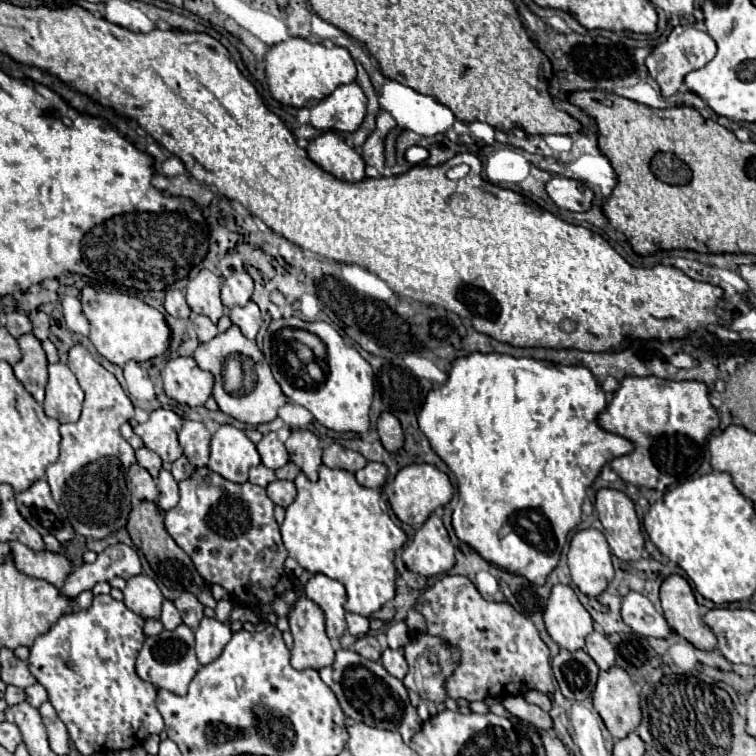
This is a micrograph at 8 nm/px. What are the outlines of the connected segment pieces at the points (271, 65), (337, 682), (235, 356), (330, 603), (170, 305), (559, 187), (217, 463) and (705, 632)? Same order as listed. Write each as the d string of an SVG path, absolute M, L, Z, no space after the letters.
M292 36L280 44L274 44L266 54L266 78L272 96L286 106L308 108L336 90L340 84L350 84L356 78L356 64L350 52L342 46L326 48L312 44L306 38Z
M348 648L338 650L336 662L328 668L322 668L320 678L336 694L344 714L354 718L356 722L364 722L368 726L376 726L376 728L384 728L384 730L394 730L404 738L404 742L410 742L410 738L424 724L422 718L418 716L416 708L410 704L406 686L402 684L402 680L388 674L380 662L366 660L360 654L356 654L354 650L348 650Z
M230 326L224 334L218 334L214 340L200 344L194 352L194 360L200 368L210 370L214 374L214 400L218 408L246 424L262 424L272 422L278 416L278 408L288 402L288 396L282 392L280 384L274 380L270 366L264 360L264 354L258 346L246 340L240 334L238 326Z
M314 574L306 584L306 596L316 602L326 614L326 634L330 638L340 638L346 632L344 620L344 602L346 590L338 580L332 580L324 574Z
M168 290L166 292L166 300L164 300L164 306L166 306L166 312L174 318L182 318L182 320L188 320L192 316L192 310L190 306L186 304L186 298L180 290Z
M552 176L552 180L546 184L546 190L560 208L566 208L572 212L588 212L592 208L594 192L580 180Z
M224 424L216 430L210 442L208 468L230 482L248 482L250 466L260 464L260 454L252 440L238 428Z
M674 574L662 582L660 602L666 622L678 636L686 638L692 646L704 652L716 648L718 640L704 624L704 614L708 612L708 608L696 602L690 584L682 576Z

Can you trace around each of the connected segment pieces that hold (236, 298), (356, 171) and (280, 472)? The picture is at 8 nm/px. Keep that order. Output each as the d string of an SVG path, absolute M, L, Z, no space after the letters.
M232 272L222 286L222 302L226 308L244 306L250 302L254 292L254 282L248 272Z
M324 132L322 136L310 140L306 152L314 164L340 180L360 182L366 178L366 164L362 156L350 148L336 132Z
M288 462L286 466L282 466L282 468L276 470L276 476L282 478L282 480L294 480L298 476L298 472L300 472L300 468L294 462Z

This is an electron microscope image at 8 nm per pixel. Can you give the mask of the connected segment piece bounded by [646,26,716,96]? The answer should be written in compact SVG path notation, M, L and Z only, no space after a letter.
M676 26L670 32L670 36L666 38L666 42L656 46L650 52L650 56L646 58L646 68L650 76L660 84L662 96L672 96L680 90L684 76L696 68L702 68L706 62L714 58L714 54L716 54L716 44L706 32L696 30L692 26Z

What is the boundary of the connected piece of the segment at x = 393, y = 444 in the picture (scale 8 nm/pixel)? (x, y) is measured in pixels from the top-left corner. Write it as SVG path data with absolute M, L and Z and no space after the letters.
M384 412L378 418L378 434L380 434L380 442L388 452L396 452L404 446L404 434L400 428L400 422L394 414Z

